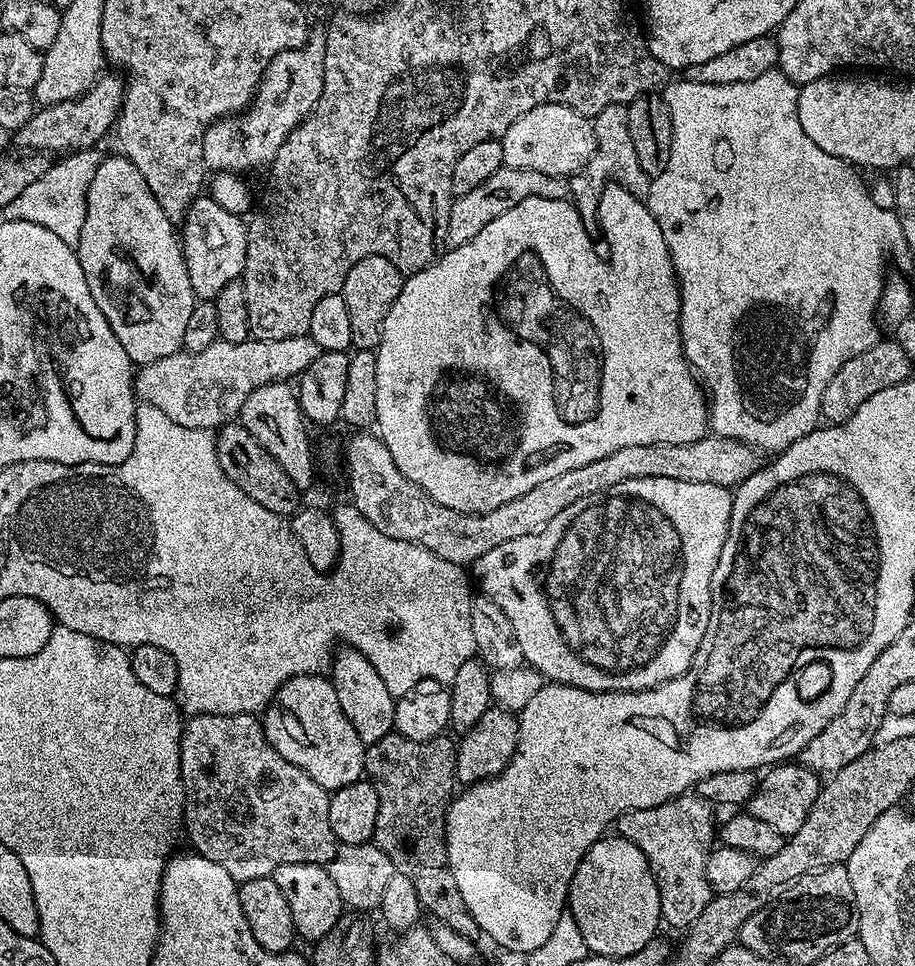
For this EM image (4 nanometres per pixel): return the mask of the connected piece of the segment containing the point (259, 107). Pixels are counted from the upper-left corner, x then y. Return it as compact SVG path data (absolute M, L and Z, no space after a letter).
M320 34L309 35L307 44L300 48L291 48L274 57L268 64L264 77L260 79L260 84L256 87L256 95L248 107L239 114L215 120L213 124L205 128L204 136L200 140L200 153L204 159L205 169L218 173L244 170L240 168L256 168L259 164L271 165L272 160L278 154L278 149L282 147L282 142L286 142L288 135L314 110L322 94L325 66L324 36Z

